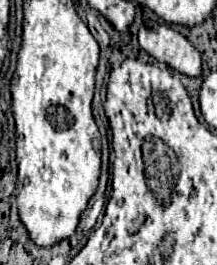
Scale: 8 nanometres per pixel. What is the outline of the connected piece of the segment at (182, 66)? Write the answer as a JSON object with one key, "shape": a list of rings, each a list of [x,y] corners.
{"shape":[[[143,25],[139,29],[139,45],[157,61],[167,63],[171,69],[183,75],[197,77],[201,73],[199,51],[189,43],[189,39],[183,33],[169,25]]]}

